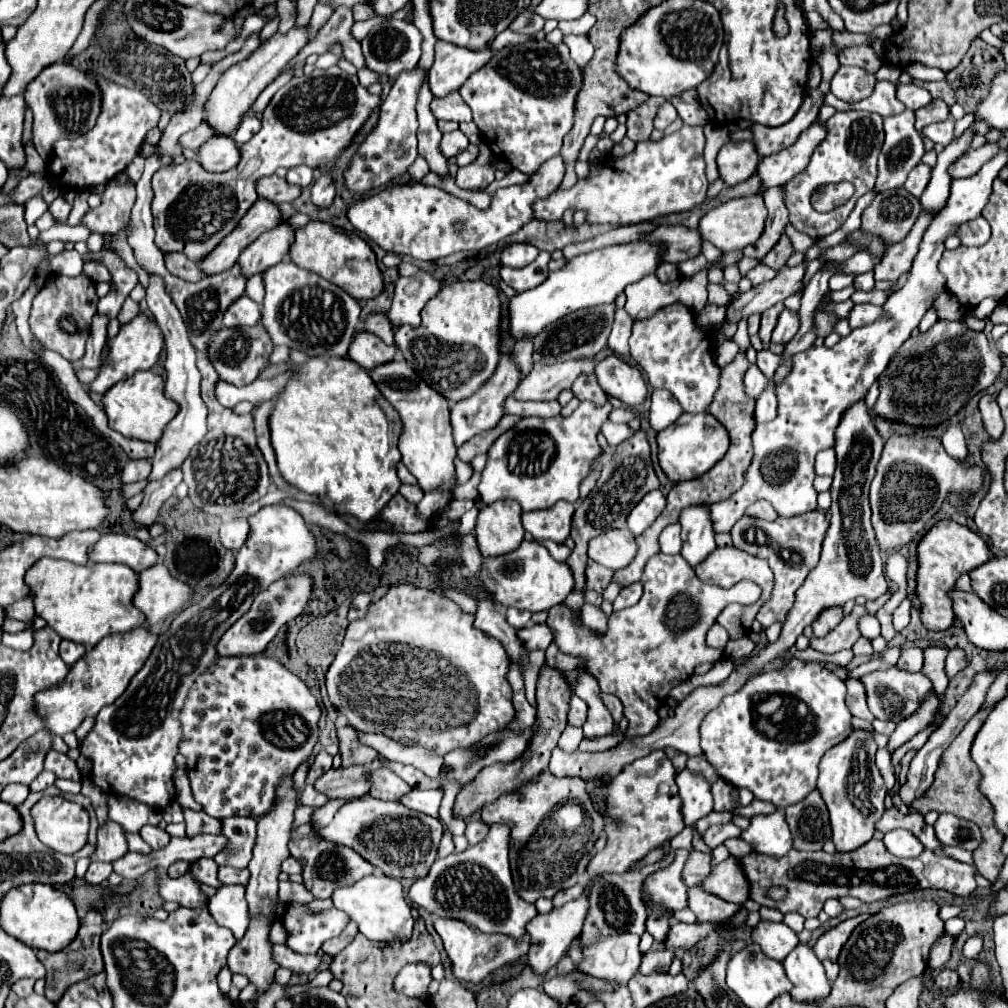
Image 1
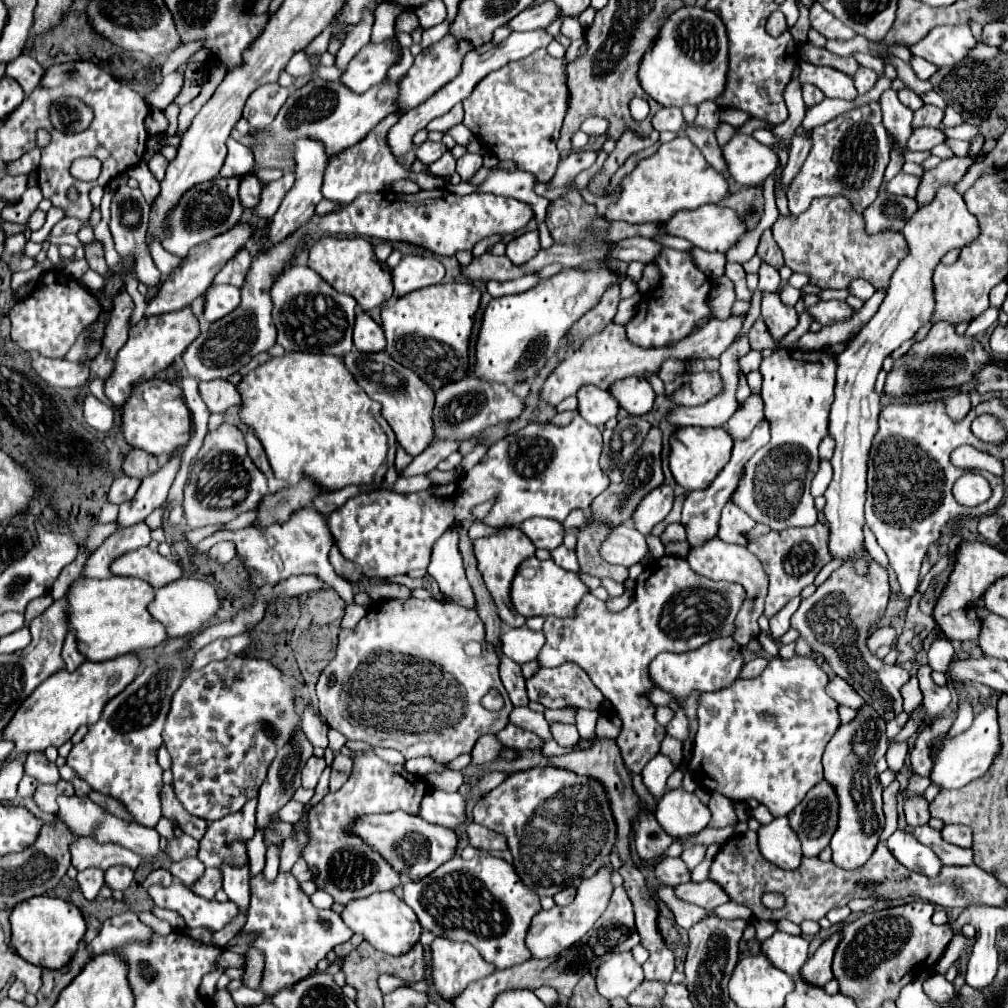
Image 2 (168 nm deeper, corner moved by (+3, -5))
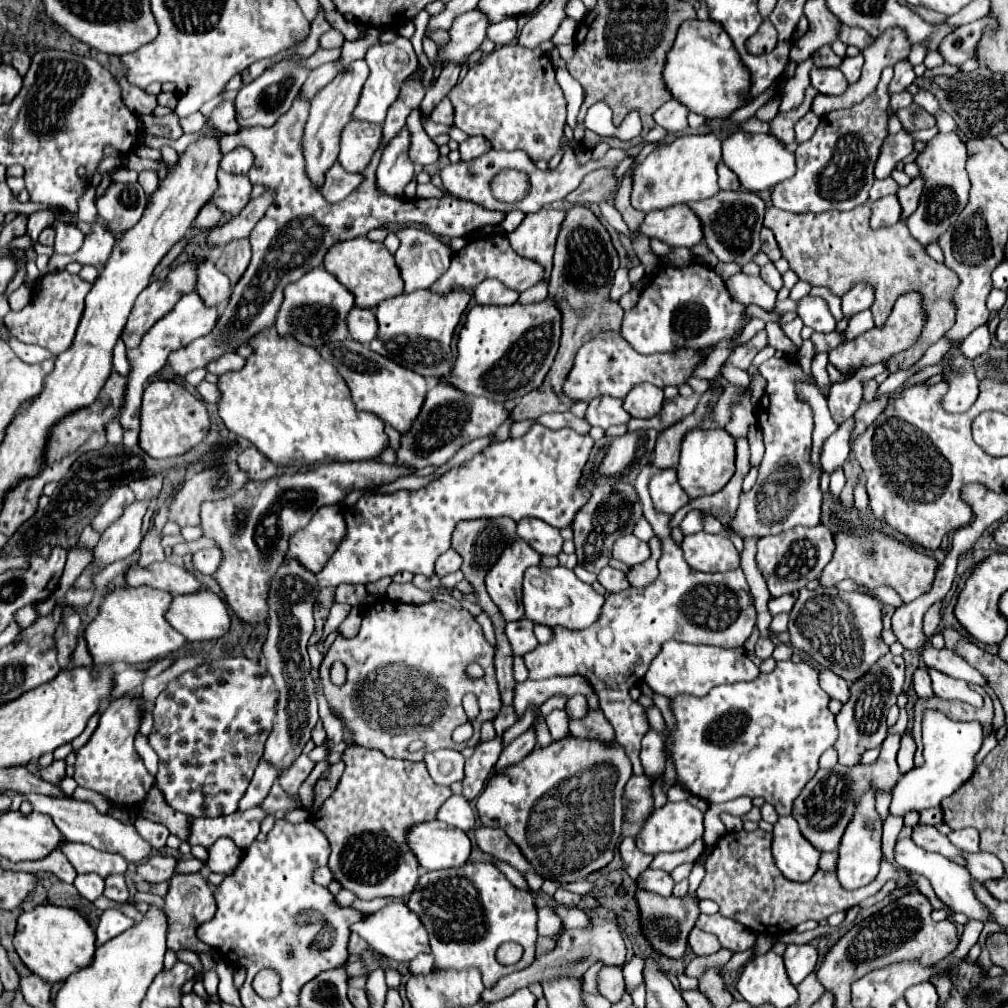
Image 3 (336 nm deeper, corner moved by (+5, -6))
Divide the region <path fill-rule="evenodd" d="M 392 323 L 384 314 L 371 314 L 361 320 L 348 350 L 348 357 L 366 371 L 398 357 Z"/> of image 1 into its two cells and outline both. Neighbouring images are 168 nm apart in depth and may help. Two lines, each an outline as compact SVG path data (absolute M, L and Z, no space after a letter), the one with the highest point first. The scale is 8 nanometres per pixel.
M371 314L367 318L361 320L360 327L364 327L367 331L374 332L384 342L395 345L394 329L392 323L387 320L384 314Z
M358 327L348 350L348 357L366 371L372 370L374 366L385 365L385 362L392 362L398 354L398 346L384 342L364 327Z

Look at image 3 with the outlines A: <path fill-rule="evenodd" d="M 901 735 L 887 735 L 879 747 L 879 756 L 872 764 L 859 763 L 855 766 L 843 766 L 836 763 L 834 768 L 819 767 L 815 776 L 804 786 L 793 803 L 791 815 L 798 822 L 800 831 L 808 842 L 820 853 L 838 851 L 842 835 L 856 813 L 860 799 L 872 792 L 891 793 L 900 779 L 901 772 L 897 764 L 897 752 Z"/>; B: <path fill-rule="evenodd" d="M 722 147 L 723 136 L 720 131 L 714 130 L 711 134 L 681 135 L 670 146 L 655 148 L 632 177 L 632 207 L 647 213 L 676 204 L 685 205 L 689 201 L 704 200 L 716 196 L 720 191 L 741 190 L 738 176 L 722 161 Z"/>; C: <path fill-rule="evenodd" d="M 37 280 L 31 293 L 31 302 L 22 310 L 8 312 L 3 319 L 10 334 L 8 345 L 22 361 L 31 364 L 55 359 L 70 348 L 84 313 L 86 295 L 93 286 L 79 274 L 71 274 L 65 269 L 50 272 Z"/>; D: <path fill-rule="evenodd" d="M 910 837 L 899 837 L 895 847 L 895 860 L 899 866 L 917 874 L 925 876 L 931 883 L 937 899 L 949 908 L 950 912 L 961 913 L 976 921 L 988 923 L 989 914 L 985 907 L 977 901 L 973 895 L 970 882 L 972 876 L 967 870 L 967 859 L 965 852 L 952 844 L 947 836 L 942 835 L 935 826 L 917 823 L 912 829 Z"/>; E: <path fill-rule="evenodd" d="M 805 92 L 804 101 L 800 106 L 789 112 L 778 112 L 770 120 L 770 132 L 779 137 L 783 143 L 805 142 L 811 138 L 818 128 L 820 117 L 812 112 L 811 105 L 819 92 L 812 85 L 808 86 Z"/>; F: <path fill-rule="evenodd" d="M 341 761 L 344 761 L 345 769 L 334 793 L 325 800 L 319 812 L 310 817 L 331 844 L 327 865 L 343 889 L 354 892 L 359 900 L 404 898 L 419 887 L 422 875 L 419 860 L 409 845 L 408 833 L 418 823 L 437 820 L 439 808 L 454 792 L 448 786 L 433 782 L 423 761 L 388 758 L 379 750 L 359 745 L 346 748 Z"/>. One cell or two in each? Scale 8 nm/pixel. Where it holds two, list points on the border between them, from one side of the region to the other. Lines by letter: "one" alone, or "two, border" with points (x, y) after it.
A: one
B: two, border (721, 160), (716, 169), (716, 181), (721, 190)
C: two, border (10, 335), (26, 343), (37, 343), (46, 348), (54, 357)
D: two, border (911, 836), (918, 845), (930, 851), (936, 851), (966, 869)
E: two, border (810, 110), (807, 110), (794, 123), (795, 141)
F: one

